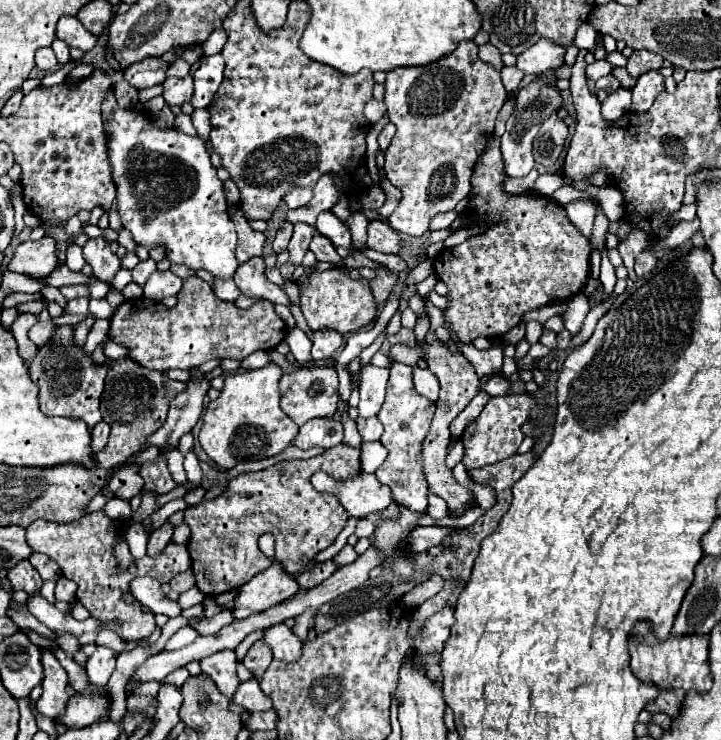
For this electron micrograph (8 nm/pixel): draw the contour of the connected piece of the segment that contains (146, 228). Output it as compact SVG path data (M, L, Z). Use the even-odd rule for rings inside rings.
M114 106L112 108L112 116L106 120L104 118L104 126L108 126L108 132L110 132L110 138L106 142L108 146L108 162L110 162L110 168L112 168L112 180L116 184L116 200L118 200L118 214L120 214L120 220L124 224L126 230L130 230L132 238L136 244L152 250L156 246L164 246L166 248L166 258L174 264L186 264L188 268L192 270L208 270L210 274L214 274L216 278L230 278L236 268L238 268L238 262L236 262L236 256L234 256L234 248L236 248L236 228L230 220L230 214L228 214L228 206L226 206L226 196L224 196L224 186L222 182L218 180L216 176L216 168L212 166L210 162L210 154L206 150L206 144L202 138L192 138L176 128L158 128L154 124L154 120L148 118L148 112L144 110L136 110L136 108L120 108L120 106Z

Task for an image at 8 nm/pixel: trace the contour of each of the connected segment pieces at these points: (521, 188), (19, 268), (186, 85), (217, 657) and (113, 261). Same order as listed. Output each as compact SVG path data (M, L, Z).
M532 170L530 176L524 176L524 178L504 178L502 190L508 194L528 194L534 190L536 178L538 178L536 170Z
M44 236L38 242L22 242L16 246L12 260L8 262L6 270L24 274L28 278L46 278L58 266L56 258L56 242Z
M184 76L184 78L168 78L162 82L164 86L164 100L168 104L176 104L182 106L184 102L190 102L194 96L194 80L192 76Z
M216 652L204 660L200 660L202 672L214 680L218 690L232 698L236 688L240 686L240 680L236 676L236 654L234 652Z
M102 236L98 238L90 238L86 242L86 246L82 248L86 262L92 266L94 276L106 284L110 284L116 276L116 272L120 270L120 258L116 254L112 254L110 250L110 242Z

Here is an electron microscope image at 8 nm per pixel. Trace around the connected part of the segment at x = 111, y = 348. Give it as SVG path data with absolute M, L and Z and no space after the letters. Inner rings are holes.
M112 340L104 342L104 354L106 354L106 358L126 358L124 356L124 346L120 346Z

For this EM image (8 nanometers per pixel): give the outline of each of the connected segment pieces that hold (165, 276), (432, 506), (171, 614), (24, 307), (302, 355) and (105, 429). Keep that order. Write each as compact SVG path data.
M170 270L166 272L152 272L146 286L144 286L144 296L152 298L152 300L162 300L166 296L176 296L182 288L182 278L178 278L176 274L172 274Z
M428 496L428 516L432 516L434 520L444 518L448 514L448 508L444 504L444 500L440 500L438 496Z
M148 576L132 580L130 592L144 608L150 608L154 614L166 614L168 618L176 618L182 614L180 604L176 600L170 600L168 596L164 596L160 584Z
M28 301L16 306L18 310L22 313L31 313L34 315L39 315L44 309L47 310L48 302L45 301Z
M290 328L286 338L284 338L290 346L290 352L294 354L294 358L298 362L310 362L310 354L308 354L308 336L300 330L300 328Z
M100 422L100 424L92 430L92 442L90 442L92 452L100 452L100 450L106 446L108 434L110 434L110 426L108 426L106 422Z

